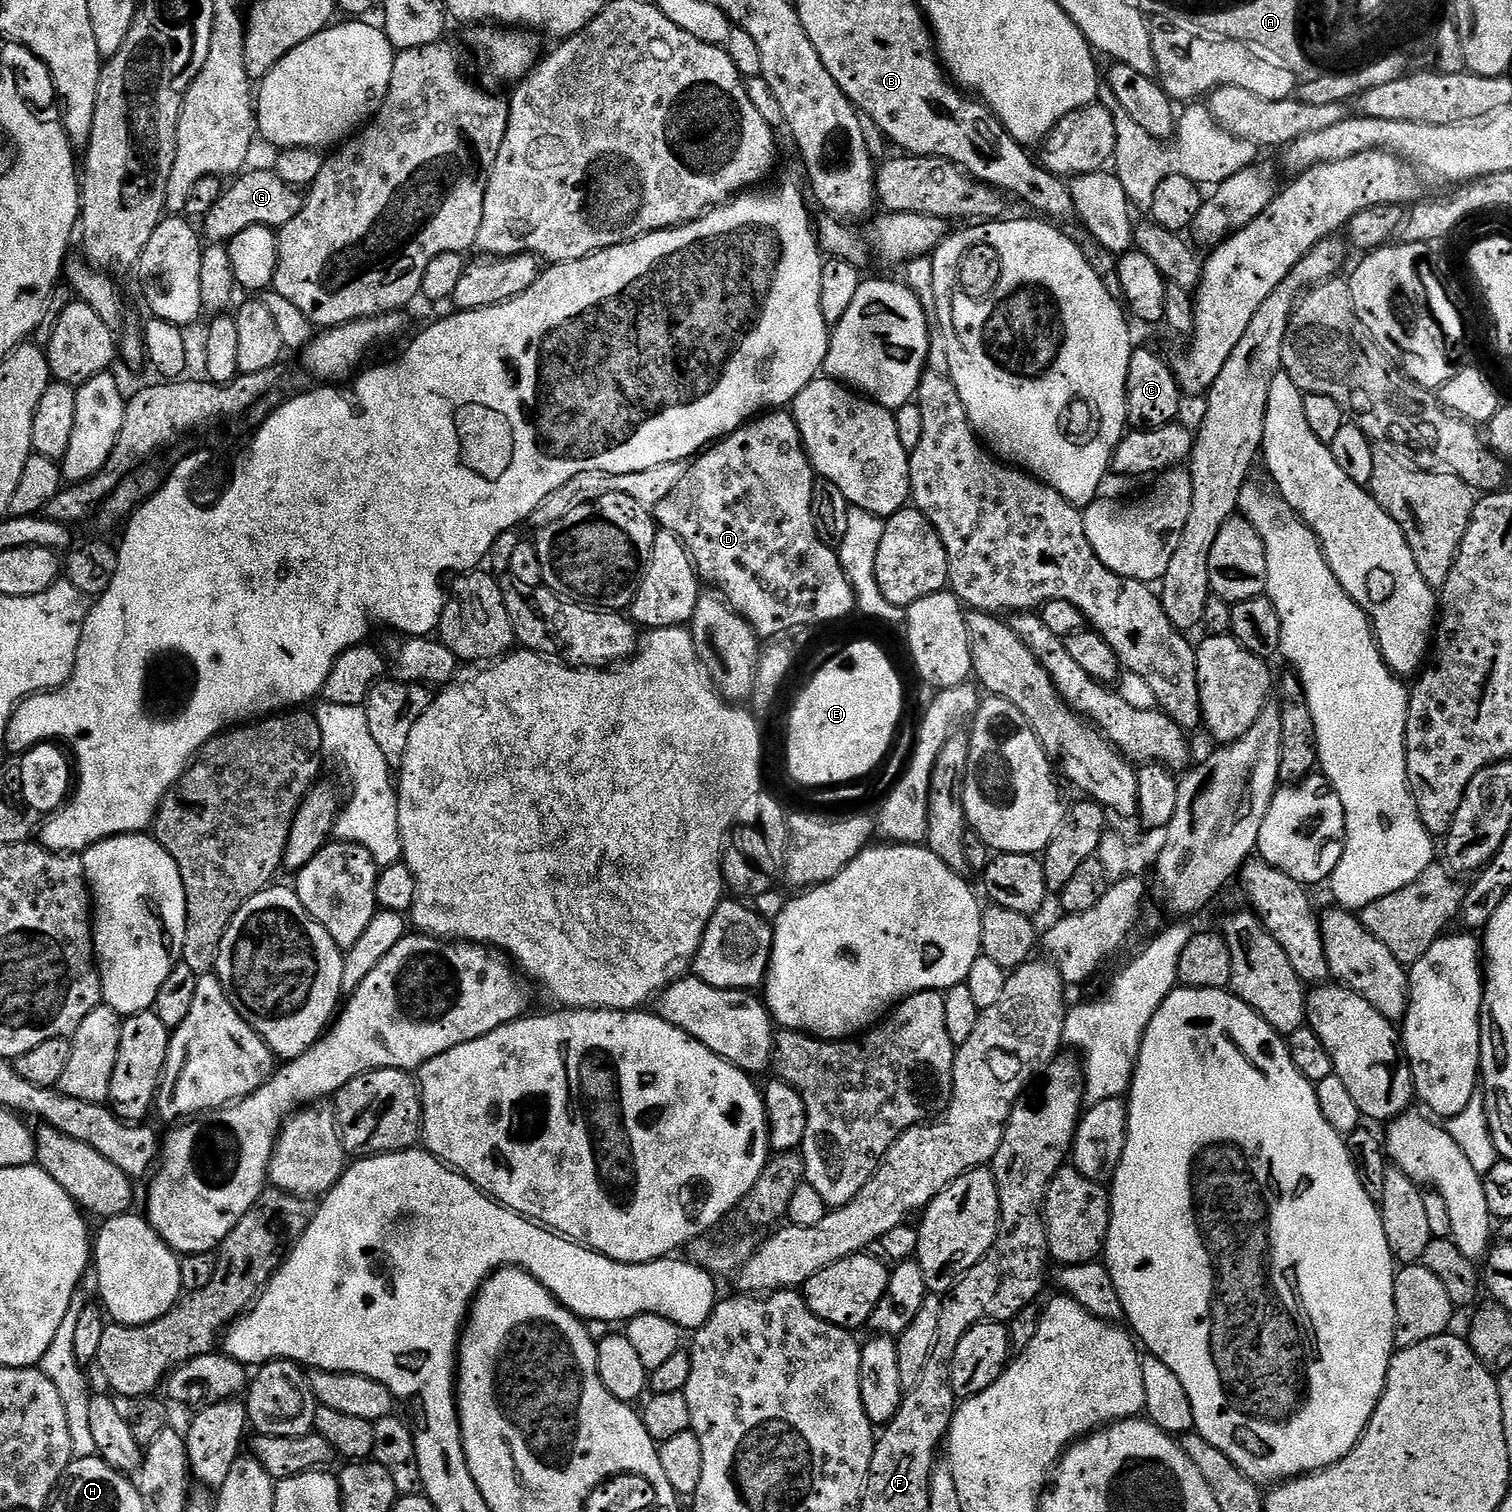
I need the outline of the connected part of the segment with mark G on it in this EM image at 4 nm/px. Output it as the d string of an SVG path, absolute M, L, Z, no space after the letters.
M274 170L247 172L237 175L225 187L222 198L218 198L218 202L214 202L214 210L210 210L210 214L203 216L202 232L209 241L233 240L238 234L242 234L242 230L246 230L250 226L266 226L278 230L283 224L290 222L290 218L294 218L294 214L298 214L298 210L302 210L304 196L297 189L282 182L282 178Z

